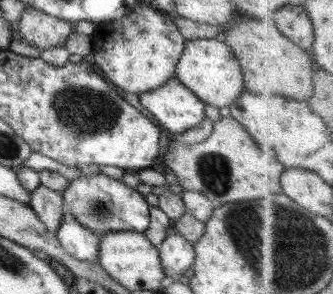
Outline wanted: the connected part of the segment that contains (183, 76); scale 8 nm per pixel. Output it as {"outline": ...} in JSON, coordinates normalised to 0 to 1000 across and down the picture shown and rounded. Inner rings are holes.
{"outline":[[[643,133],[562,139],[529,228],[526,262],[616,354],[655,367],[688,357],[739,306],[727,231],[676,143]]]}

